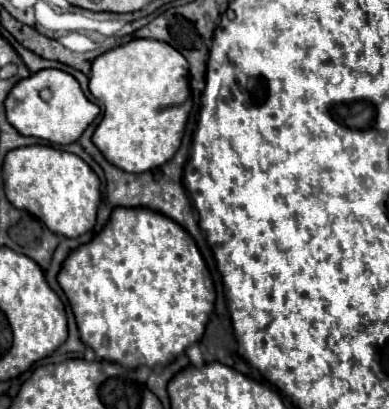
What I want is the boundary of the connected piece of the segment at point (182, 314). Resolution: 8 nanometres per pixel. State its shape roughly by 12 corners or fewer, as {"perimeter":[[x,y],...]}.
{"perimeter":[[115,207],[57,275],[99,359],[157,367],[203,337],[193,237]]}

